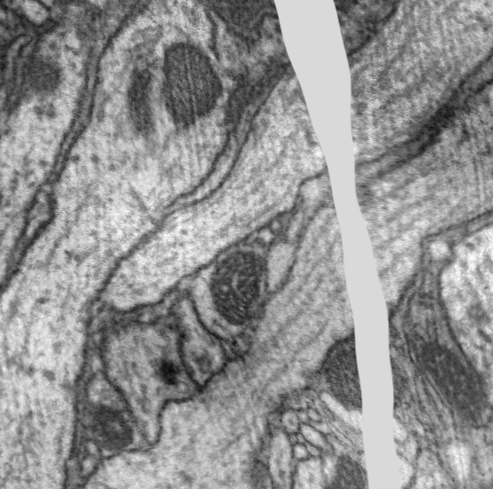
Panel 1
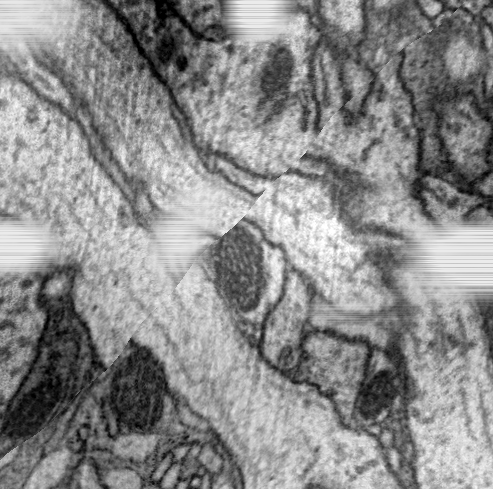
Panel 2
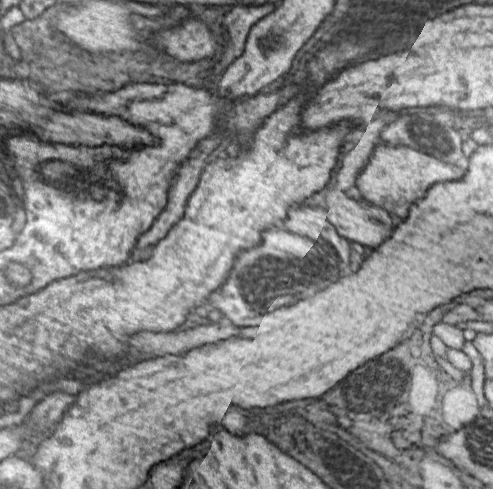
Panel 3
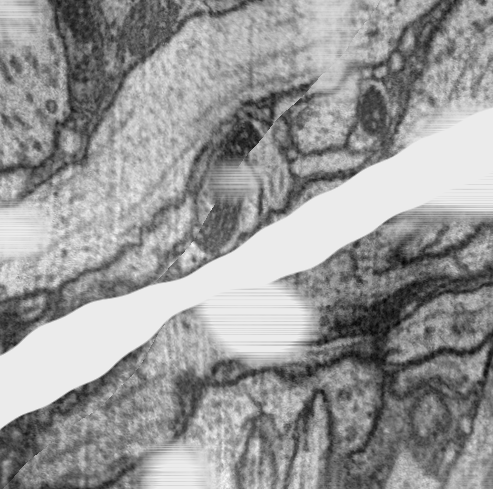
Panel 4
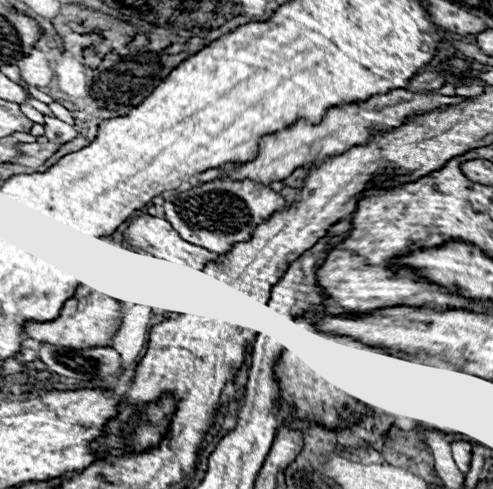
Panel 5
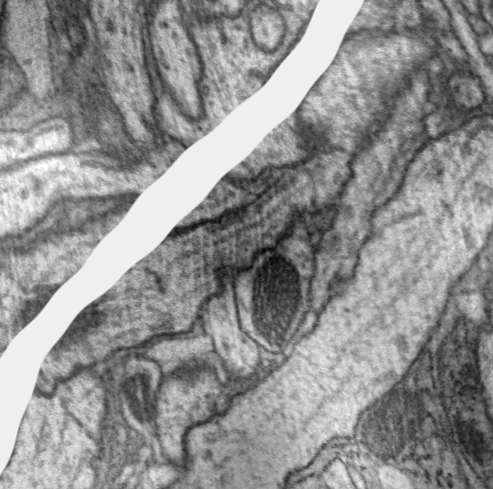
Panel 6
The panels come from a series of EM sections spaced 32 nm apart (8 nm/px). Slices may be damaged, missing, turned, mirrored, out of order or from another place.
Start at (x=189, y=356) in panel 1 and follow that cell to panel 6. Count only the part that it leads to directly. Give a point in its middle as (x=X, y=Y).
(x=236, y=349)

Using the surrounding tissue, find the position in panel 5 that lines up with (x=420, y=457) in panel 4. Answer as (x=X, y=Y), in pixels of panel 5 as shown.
(x=344, y=486)

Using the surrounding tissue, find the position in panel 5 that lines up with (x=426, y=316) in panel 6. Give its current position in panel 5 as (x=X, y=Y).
(x=237, y=42)

